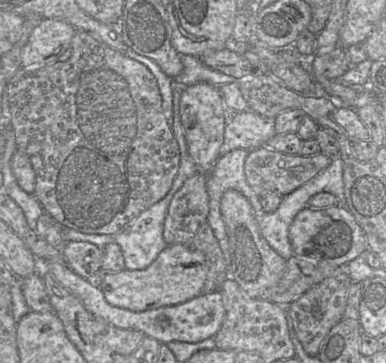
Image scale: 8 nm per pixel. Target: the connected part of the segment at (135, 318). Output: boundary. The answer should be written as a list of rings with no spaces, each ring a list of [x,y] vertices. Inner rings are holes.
[[[56,262],[46,264],[47,272],[74,294],[95,317],[118,328],[141,331],[146,336],[164,344],[171,341],[196,343],[213,338],[221,328],[225,318],[226,312],[219,291],[202,293],[180,304],[137,312],[109,304],[99,286],[92,285],[86,278],[77,275],[69,266]]]

